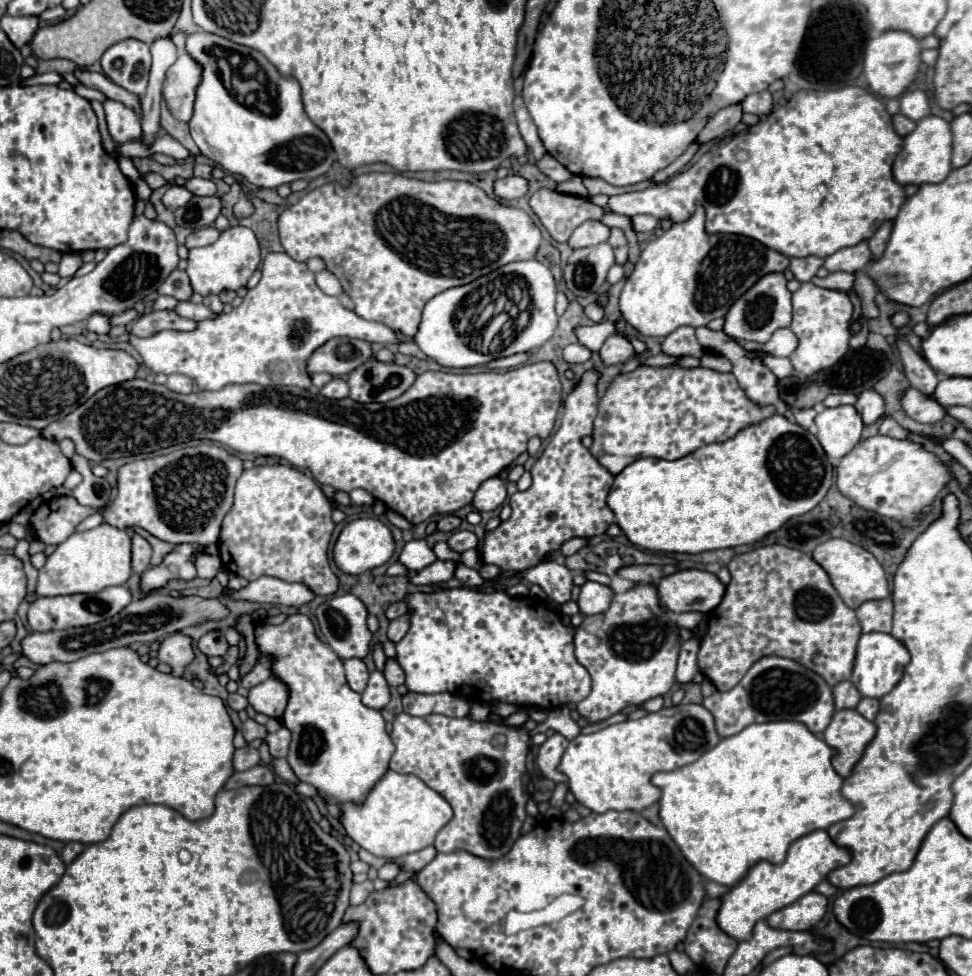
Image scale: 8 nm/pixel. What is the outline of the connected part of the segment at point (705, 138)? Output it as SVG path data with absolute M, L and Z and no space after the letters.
M732 104L732 106L722 108L720 112L716 112L716 114L708 120L708 124L706 124L706 126L702 128L702 132L698 134L696 142L698 142L698 144L706 144L706 142L710 142L710 140L714 140L714 138L724 136L724 134L730 132L736 124L740 124L740 118L742 118L742 108L740 108L740 104Z

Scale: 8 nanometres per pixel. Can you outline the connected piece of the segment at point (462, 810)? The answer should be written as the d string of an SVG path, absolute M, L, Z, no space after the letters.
M402 712L394 718L390 736L396 752L390 770L418 776L454 808L454 818L436 836L438 852L464 850L484 860L498 860L510 852L526 818L528 730L534 726L532 720L522 728L508 728L494 722L476 722L468 716L448 718L442 714L416 718Z

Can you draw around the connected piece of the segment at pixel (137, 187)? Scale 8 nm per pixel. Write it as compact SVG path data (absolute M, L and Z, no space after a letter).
M142 178L136 180L136 182L132 182L132 190L134 190L136 198L140 198L140 200L148 200L150 194L152 194L152 188Z

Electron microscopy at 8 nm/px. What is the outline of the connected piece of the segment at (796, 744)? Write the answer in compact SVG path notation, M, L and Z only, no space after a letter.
M778 720L750 724L742 732L722 738L696 762L652 776L652 784L662 790L660 818L686 860L706 880L734 886L756 862L766 860L770 864L782 864L794 840L854 814L854 806L840 794L844 778L834 770L832 756L834 748L812 734L802 722Z

